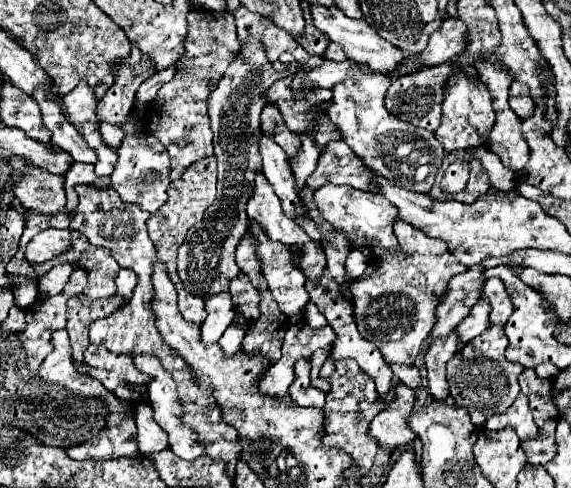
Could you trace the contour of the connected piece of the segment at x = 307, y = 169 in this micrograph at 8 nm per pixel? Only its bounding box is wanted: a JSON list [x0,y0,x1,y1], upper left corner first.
[291,135,317,185]

